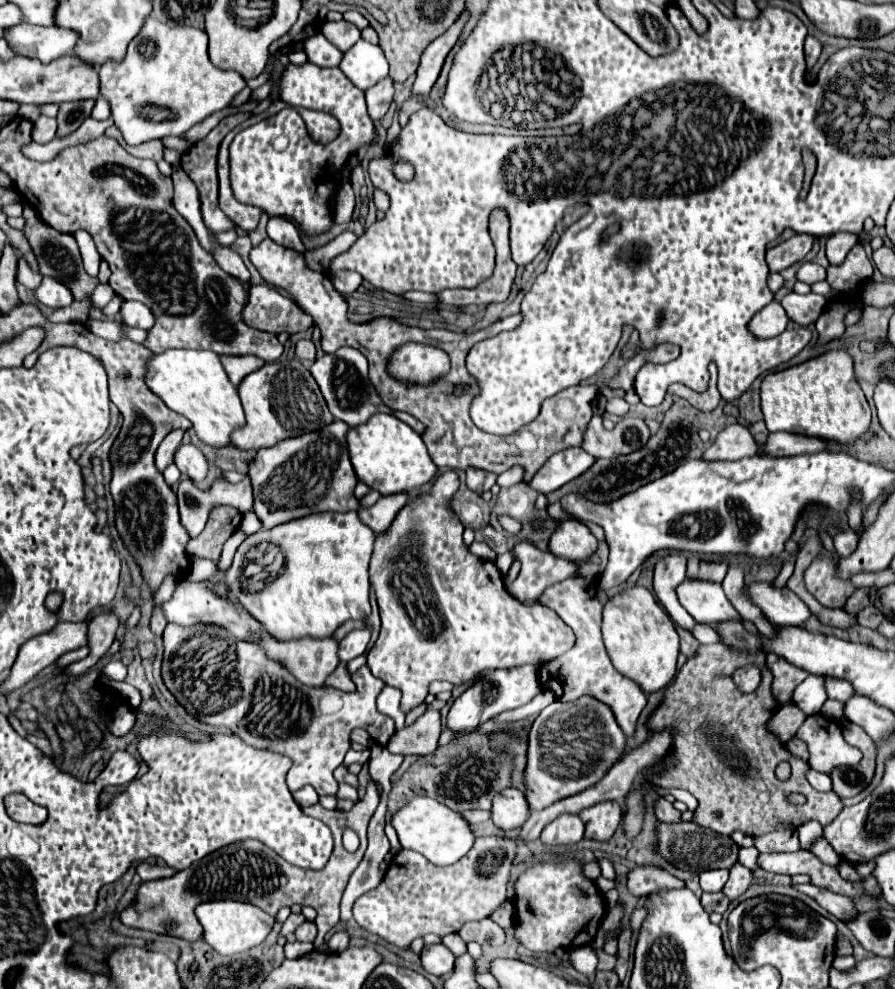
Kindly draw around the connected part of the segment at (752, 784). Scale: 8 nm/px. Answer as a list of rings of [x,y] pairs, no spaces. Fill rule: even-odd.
[[[719,642],[709,644],[709,646],[699,646],[695,656],[683,664],[677,678],[667,686],[661,704],[647,718],[647,728],[651,732],[663,732],[669,728],[673,734],[673,740],[671,740],[669,754],[659,758],[653,766],[645,768],[643,776],[649,778],[653,784],[667,788],[667,790],[671,790],[671,788],[689,790],[699,800],[695,822],[699,826],[711,828],[719,834],[731,834],[733,830],[741,830],[747,836],[761,836],[761,834],[779,830],[781,826],[795,830],[797,826],[801,826],[807,820],[817,820],[821,824],[829,824],[843,808],[841,798],[835,792],[817,792],[815,788],[811,788],[811,784],[805,780],[805,772],[809,770],[809,764],[799,758],[793,758],[785,750],[785,746],[773,734],[769,734],[765,730],[767,720],[777,712],[777,708],[779,708],[779,704],[773,700],[773,694],[771,694],[771,672],[767,670],[763,652],[737,654],[735,650],[731,650]],[[747,664],[753,664],[761,670],[761,684],[751,694],[739,692],[739,688],[735,686],[735,682],[731,678],[731,674],[737,668],[747,666]],[[779,762],[791,764],[791,776],[787,780],[779,780],[775,776],[775,768]],[[663,764],[667,768],[659,772],[659,768]],[[791,794],[803,794],[807,798],[807,802],[803,806],[795,806],[789,802]]]

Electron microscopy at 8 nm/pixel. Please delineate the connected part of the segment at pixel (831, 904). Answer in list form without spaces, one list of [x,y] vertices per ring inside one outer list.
[[[795,884],[793,888],[797,888],[799,892],[811,896],[821,908],[825,908],[829,914],[837,916],[837,918],[845,918],[845,916],[855,916],[857,910],[851,902],[851,898],[847,896],[841,896],[841,894],[833,894],[825,888],[819,888],[819,886],[813,886],[813,884]]]

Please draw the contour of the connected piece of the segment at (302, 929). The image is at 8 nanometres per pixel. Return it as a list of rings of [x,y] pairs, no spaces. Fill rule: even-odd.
[[[303,922],[297,930],[295,930],[295,936],[299,942],[313,942],[315,936],[317,936],[317,928],[313,922]]]

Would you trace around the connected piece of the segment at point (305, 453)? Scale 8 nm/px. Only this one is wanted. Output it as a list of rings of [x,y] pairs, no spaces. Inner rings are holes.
[[[335,420],[327,428],[321,428],[319,432],[281,440],[281,444],[257,450],[257,456],[249,466],[249,476],[251,476],[251,482],[253,482],[253,496],[255,496],[253,510],[259,516],[259,520],[263,522],[263,528],[273,528],[277,524],[285,524],[289,520],[297,520],[297,518],[317,514],[317,512],[349,512],[349,510],[355,510],[361,522],[367,524],[375,534],[383,534],[383,532],[389,530],[389,524],[395,520],[397,512],[407,504],[407,494],[383,496],[374,505],[367,508],[361,507],[359,500],[353,496],[357,476],[353,472],[349,452],[347,452],[347,440],[345,440],[347,430],[349,428],[343,422]],[[263,472],[271,472],[271,478],[265,486],[263,486]]]

